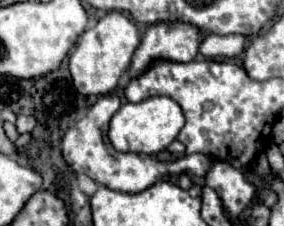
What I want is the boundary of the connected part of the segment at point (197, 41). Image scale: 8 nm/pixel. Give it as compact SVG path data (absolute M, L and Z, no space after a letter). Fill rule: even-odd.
M157 22L141 36L141 44L133 54L127 76L139 76L151 60L165 58L175 62L191 62L199 54L199 46L207 36L205 30L185 22Z

